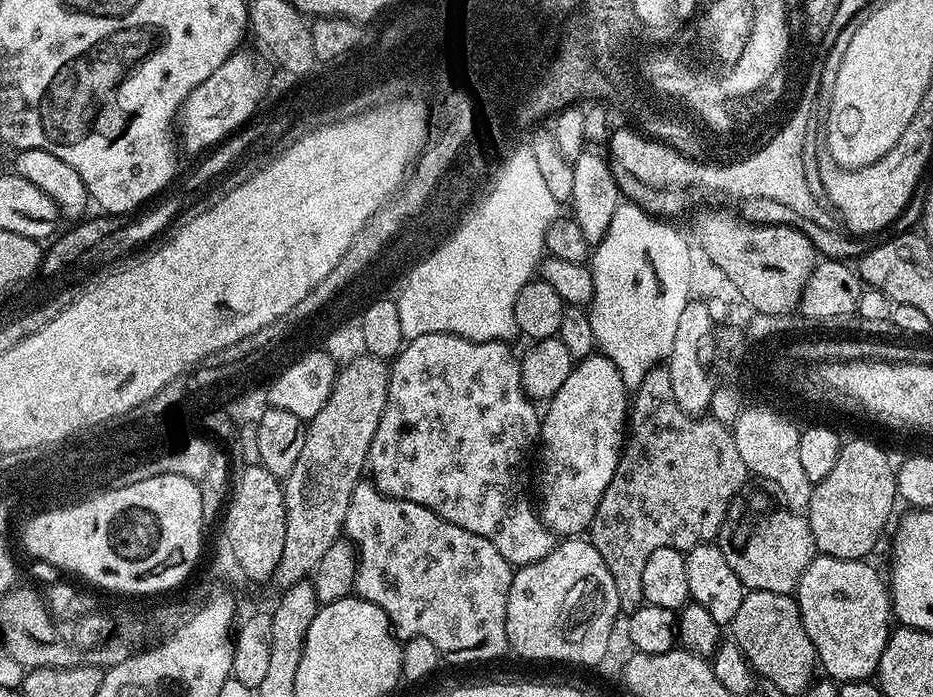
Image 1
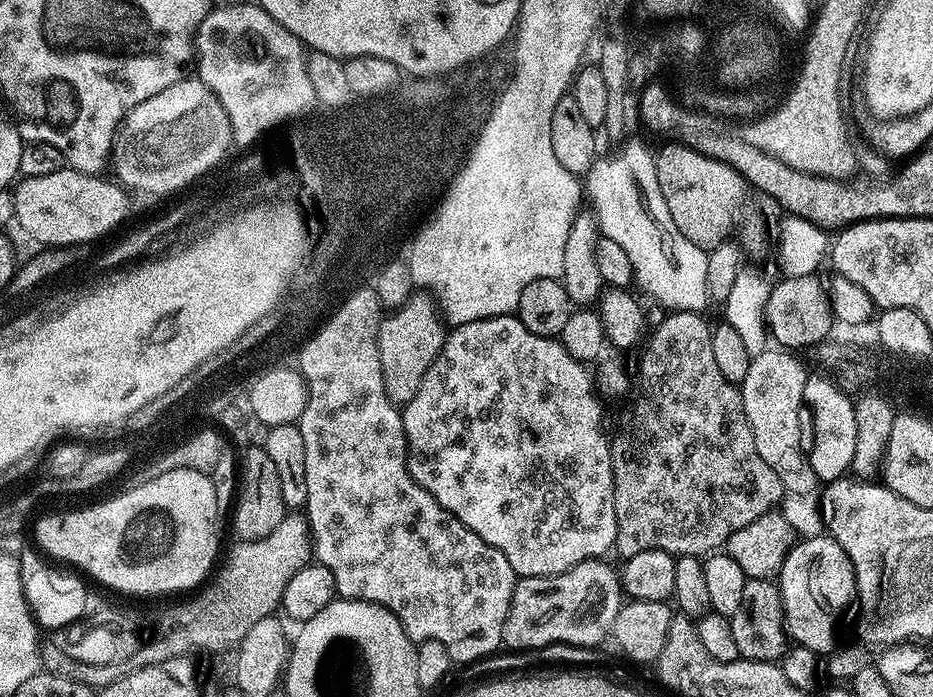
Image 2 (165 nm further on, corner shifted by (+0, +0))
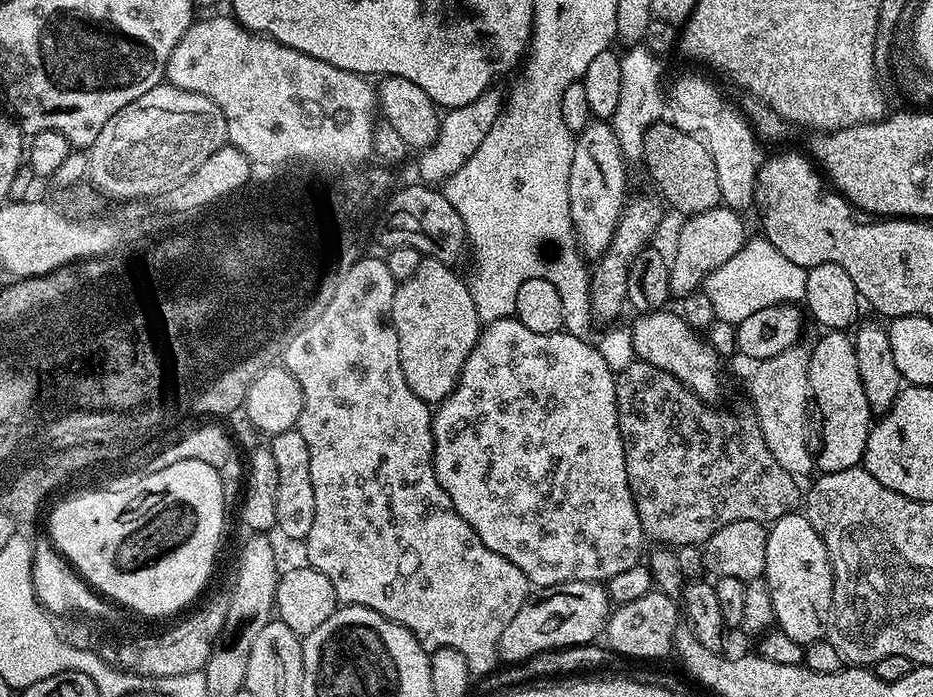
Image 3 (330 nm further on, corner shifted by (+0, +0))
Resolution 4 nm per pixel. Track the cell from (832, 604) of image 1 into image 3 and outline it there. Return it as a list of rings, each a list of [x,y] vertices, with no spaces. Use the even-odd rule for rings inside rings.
[[[793,510],[781,520],[771,521],[766,542],[766,570],[763,581],[768,586],[779,631],[790,634],[794,642],[809,645],[825,635],[832,611],[832,563],[826,546],[807,515]]]

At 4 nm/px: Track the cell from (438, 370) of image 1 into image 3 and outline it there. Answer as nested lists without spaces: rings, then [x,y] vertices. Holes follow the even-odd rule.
[[[515,318],[491,321],[481,331],[470,358],[466,358],[456,389],[441,400],[435,409],[432,418],[432,465],[454,510],[458,510],[474,534],[478,534],[478,538],[482,538],[482,542],[490,546],[494,554],[502,554],[502,558],[514,562],[514,566],[526,574],[529,585],[537,589],[549,588],[562,582],[606,582],[614,578],[614,574],[622,574],[622,570],[630,570],[630,566],[641,563],[640,551],[646,545],[646,537],[626,474],[626,450],[618,426],[614,369],[606,362],[606,358],[602,358],[595,343],[587,344],[584,338],[571,331],[534,334],[534,330],[526,330],[526,326],[522,326],[522,322]]]

